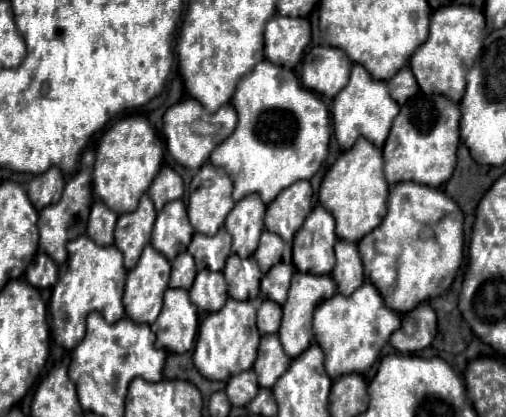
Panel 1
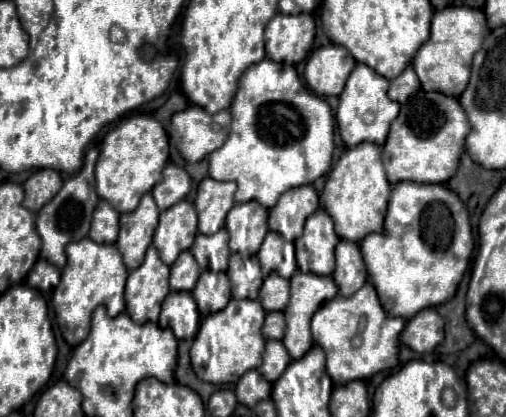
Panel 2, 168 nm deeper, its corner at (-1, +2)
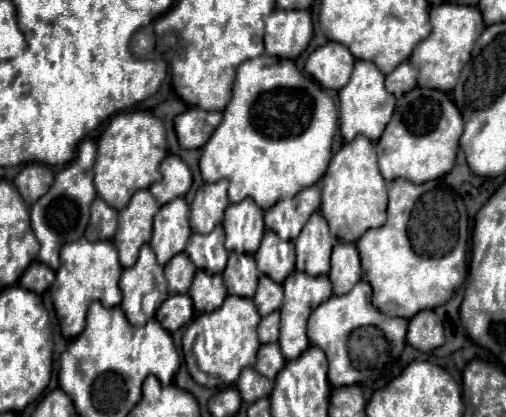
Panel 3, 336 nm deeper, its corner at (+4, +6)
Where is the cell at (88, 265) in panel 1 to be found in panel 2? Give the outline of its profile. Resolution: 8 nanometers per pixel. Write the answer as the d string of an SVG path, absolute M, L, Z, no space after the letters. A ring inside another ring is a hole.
M91 238L67 244L67 266L61 272L61 284L53 292L53 308L57 316L59 330L63 338L77 346L87 338L87 328L91 322L93 310L103 304L109 316L117 316L125 310L123 288L127 280L127 266L123 264L115 244L95 244Z

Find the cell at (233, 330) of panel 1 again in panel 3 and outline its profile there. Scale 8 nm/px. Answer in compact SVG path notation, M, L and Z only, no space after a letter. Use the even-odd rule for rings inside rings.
M226 296L218 310L196 316L182 336L182 352L190 376L202 386L234 384L240 372L256 362L256 352L260 348L256 334L258 322L260 314L254 300L246 300L242 296Z

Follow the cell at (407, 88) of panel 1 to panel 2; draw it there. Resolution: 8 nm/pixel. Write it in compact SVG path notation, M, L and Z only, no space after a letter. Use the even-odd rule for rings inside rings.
M407 66L401 76L397 76L395 80L391 80L389 96L391 96L391 100L395 100L395 102L405 102L405 100L407 100L411 94L415 94L419 88L421 88L421 84L419 84L419 78L415 76L415 70L413 70L411 66Z

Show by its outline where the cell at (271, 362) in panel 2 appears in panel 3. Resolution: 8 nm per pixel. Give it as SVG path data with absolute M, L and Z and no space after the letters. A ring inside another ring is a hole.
M262 344L258 350L258 360L254 370L262 376L266 376L268 380L274 380L274 376L284 368L286 358L282 356L278 344Z

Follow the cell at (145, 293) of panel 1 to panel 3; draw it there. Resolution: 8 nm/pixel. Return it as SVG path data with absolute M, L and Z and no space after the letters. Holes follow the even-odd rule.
M148 244L142 246L140 258L132 268L126 268L120 278L122 304L130 324L146 324L153 318L168 297L167 283L162 266Z

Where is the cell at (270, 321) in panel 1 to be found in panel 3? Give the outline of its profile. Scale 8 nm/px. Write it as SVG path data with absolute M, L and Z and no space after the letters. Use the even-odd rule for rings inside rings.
M272 312L270 316L264 316L258 324L258 338L262 344L268 342L276 342L278 340L278 332L280 332L280 316L278 312Z

